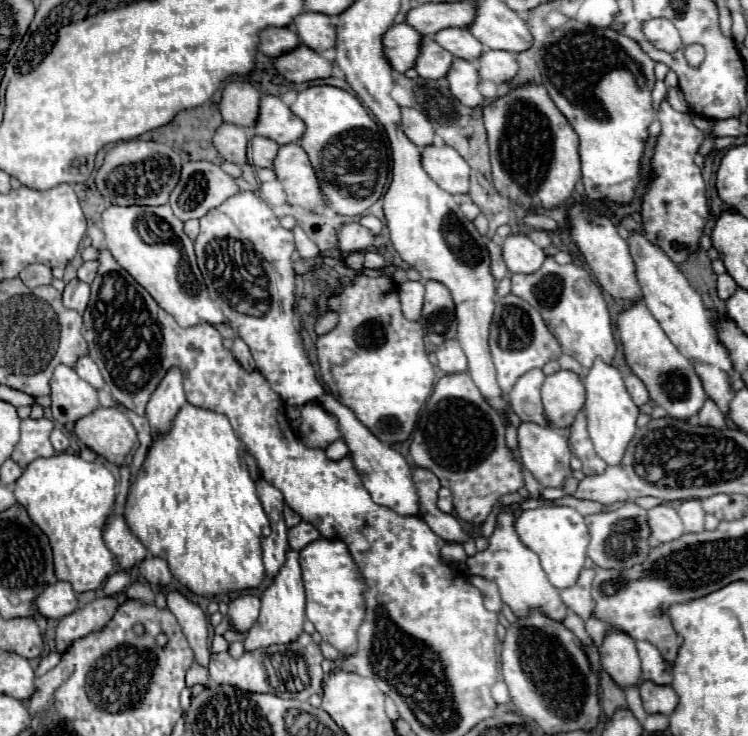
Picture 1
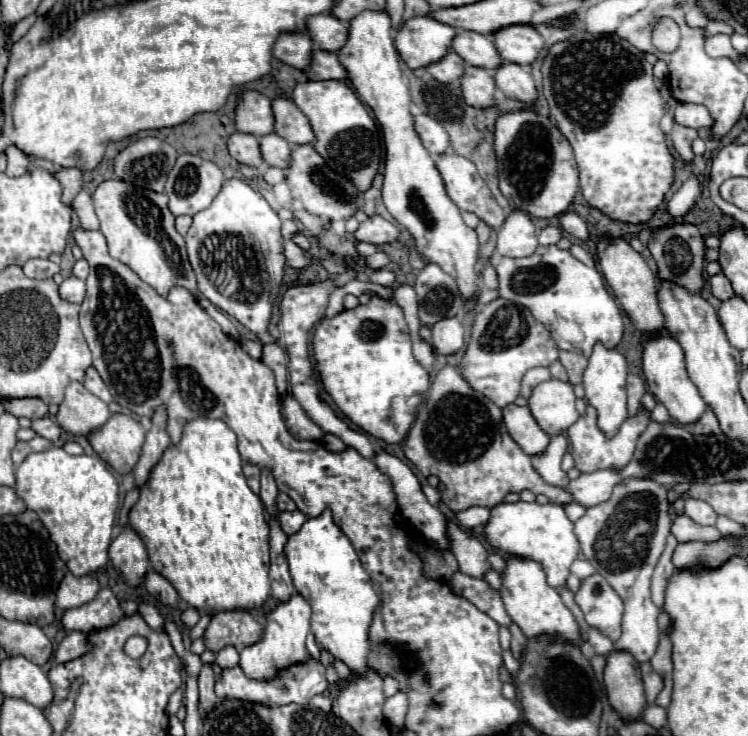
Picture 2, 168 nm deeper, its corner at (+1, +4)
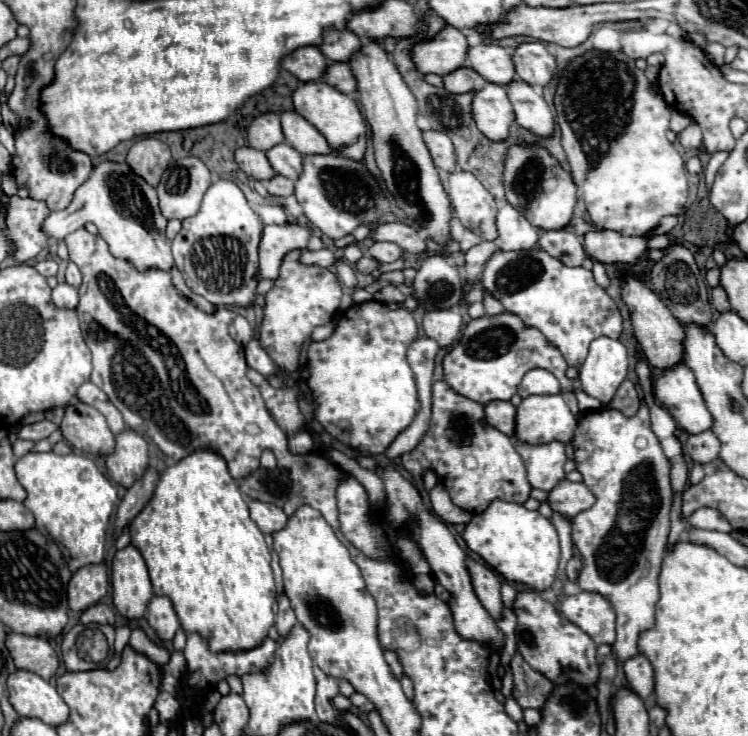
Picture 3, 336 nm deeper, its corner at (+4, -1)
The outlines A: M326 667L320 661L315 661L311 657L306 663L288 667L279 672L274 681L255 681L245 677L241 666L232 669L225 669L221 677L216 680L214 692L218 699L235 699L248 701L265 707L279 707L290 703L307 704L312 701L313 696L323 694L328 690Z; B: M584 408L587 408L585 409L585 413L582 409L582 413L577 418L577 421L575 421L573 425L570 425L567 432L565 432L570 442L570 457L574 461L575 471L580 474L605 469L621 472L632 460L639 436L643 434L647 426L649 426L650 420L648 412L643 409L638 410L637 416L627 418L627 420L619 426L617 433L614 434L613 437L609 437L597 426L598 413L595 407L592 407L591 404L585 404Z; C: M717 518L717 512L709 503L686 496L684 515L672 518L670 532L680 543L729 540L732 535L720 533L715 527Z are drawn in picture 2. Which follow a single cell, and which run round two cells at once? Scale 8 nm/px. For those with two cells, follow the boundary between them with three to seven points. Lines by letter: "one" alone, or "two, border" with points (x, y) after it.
A: one
B: one
C: two, border (684, 515), (686, 514), (700, 524), (714, 526)

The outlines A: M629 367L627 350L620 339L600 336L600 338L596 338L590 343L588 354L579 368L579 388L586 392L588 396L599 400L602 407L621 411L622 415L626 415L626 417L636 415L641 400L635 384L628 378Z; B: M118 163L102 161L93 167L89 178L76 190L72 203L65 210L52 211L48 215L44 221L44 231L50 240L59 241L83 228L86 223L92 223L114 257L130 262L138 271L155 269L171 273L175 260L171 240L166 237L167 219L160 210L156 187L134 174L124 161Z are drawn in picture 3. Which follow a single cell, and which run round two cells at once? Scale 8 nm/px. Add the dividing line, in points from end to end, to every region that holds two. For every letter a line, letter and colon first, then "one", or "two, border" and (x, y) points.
A: two, border (627, 377), (610, 399), (609, 406)
B: one

